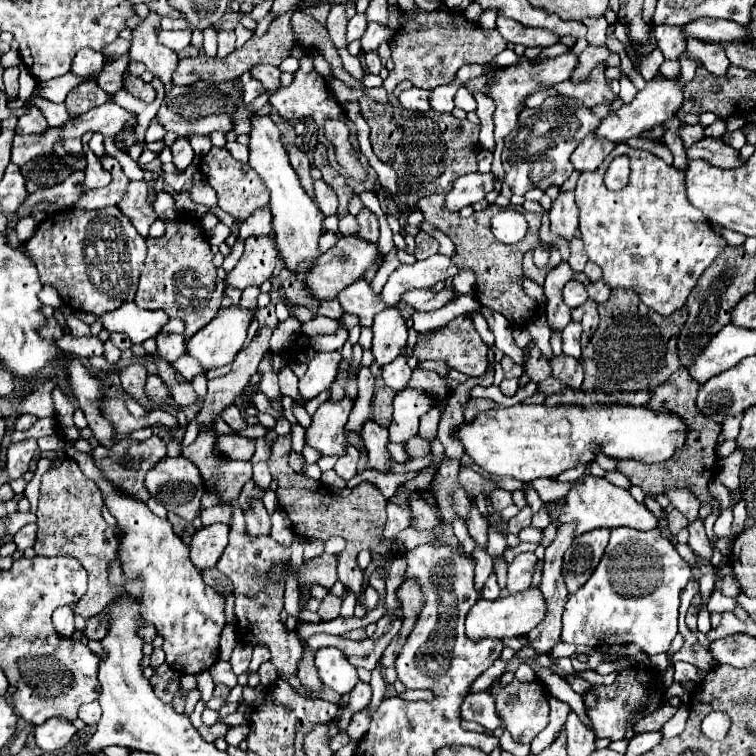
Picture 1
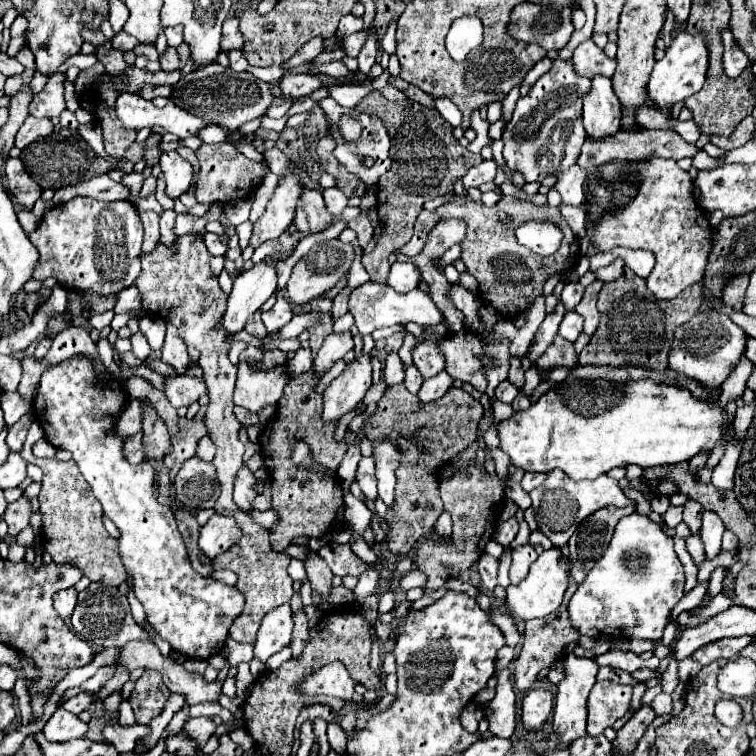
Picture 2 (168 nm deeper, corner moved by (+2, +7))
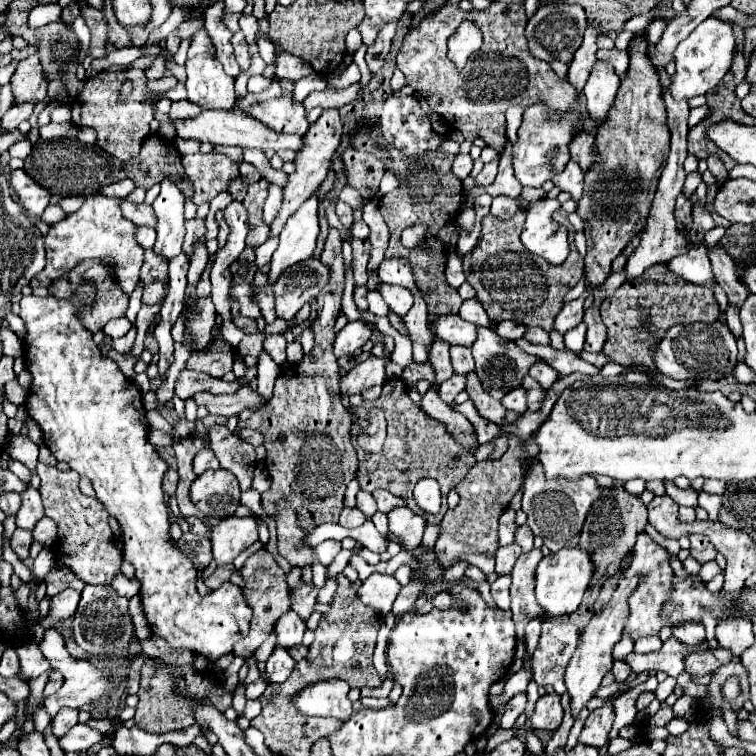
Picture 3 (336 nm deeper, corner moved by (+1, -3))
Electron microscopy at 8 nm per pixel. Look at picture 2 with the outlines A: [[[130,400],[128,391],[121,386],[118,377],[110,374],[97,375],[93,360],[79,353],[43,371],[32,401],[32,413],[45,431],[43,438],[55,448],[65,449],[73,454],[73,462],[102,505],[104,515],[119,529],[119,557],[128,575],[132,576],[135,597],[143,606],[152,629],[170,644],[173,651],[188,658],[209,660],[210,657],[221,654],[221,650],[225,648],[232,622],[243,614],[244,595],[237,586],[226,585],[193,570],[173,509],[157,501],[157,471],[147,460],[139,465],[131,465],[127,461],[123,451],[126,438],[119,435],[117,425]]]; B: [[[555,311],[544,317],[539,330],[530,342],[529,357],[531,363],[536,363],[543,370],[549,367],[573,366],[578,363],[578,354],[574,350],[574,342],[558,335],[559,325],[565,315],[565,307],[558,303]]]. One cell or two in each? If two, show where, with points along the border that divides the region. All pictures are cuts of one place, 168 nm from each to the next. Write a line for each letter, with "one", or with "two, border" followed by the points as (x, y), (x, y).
A: one
B: two, border (557, 333), (547, 348), (536, 362)

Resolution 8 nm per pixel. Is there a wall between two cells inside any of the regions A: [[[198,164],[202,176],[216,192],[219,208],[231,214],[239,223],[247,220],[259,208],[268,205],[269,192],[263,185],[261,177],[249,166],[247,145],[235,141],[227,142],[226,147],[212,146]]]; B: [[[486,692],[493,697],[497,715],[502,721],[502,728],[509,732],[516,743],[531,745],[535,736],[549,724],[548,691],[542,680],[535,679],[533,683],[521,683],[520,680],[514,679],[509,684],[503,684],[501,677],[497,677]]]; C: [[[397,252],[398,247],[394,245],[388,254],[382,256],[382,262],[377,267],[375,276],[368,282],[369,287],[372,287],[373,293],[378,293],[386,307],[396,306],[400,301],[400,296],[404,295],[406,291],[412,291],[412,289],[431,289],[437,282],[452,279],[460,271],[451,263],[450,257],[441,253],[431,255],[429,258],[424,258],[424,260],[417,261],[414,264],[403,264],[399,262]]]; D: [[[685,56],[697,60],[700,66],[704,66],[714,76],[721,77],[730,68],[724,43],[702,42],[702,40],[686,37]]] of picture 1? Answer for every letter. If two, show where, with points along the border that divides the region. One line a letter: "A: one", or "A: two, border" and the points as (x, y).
A: two, border (225, 147), (236, 159), (247, 163)
B: one
C: two, border (402, 263), (386, 279), (379, 293)
D: one

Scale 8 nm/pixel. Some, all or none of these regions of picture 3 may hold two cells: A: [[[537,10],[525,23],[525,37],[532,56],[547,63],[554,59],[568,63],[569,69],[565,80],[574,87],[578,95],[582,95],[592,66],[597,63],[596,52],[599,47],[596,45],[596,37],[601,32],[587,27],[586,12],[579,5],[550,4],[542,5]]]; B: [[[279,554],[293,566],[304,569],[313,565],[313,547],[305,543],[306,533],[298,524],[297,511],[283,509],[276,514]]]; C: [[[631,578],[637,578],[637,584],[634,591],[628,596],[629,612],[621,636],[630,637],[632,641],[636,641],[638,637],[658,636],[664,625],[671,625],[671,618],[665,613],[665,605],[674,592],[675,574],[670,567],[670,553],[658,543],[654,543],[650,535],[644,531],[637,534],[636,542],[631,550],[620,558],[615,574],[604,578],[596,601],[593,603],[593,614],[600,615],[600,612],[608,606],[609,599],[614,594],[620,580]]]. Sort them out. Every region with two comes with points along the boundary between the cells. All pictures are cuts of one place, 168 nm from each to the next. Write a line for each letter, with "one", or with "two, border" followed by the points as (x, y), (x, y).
A: two, border (587, 27), (583, 32), (579, 46), (573, 52), (569, 64)
B: one
C: one

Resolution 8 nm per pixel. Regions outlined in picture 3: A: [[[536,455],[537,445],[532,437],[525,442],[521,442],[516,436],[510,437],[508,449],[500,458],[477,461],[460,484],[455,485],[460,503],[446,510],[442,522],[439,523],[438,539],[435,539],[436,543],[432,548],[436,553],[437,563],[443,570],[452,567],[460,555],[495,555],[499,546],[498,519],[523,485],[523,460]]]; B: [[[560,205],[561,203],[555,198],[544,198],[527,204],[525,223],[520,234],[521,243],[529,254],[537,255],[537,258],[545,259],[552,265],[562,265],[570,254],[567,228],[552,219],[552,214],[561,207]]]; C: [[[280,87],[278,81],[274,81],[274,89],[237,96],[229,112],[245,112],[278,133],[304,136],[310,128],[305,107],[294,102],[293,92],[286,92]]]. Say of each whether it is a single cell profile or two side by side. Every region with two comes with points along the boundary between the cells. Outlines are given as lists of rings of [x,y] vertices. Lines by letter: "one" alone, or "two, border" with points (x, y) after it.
A: one
B: one
C: one

